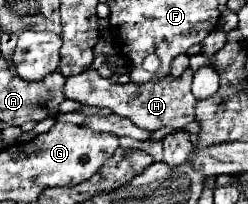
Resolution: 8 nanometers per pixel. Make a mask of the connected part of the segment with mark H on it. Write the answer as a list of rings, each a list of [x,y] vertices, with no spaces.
[[[188,67],[180,77],[168,75],[166,79],[156,79],[152,83],[134,84],[132,82],[126,85],[112,83],[104,77],[100,77],[94,69],[88,69],[80,75],[66,77],[64,85],[64,95],[68,99],[80,101],[84,105],[98,105],[98,107],[108,107],[112,113],[122,115],[136,123],[142,129],[148,131],[158,131],[162,127],[172,127],[172,129],[182,129],[190,121],[194,121],[194,105],[196,99],[190,91],[190,79],[194,71]]]

